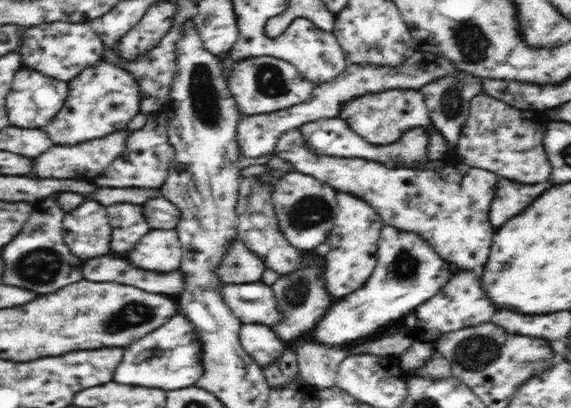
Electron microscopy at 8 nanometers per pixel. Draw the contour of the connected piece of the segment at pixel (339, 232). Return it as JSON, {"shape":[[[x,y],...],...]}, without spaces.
{"shape":[[[335,191],[337,214],[333,219],[335,225],[329,233],[331,251],[325,259],[325,287],[335,299],[361,289],[371,277],[377,265],[378,241],[383,229],[383,218],[361,198],[351,193]]]}

